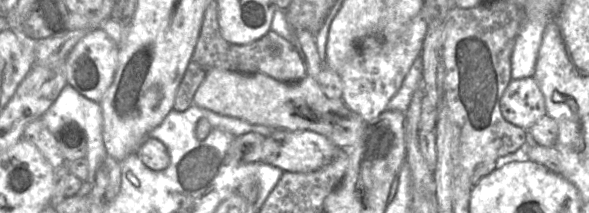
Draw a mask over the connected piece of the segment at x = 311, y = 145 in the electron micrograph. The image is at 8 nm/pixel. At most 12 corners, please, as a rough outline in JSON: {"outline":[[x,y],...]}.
{"outline":[[274,130],[262,161],[308,173],[340,150],[309,130]]}

